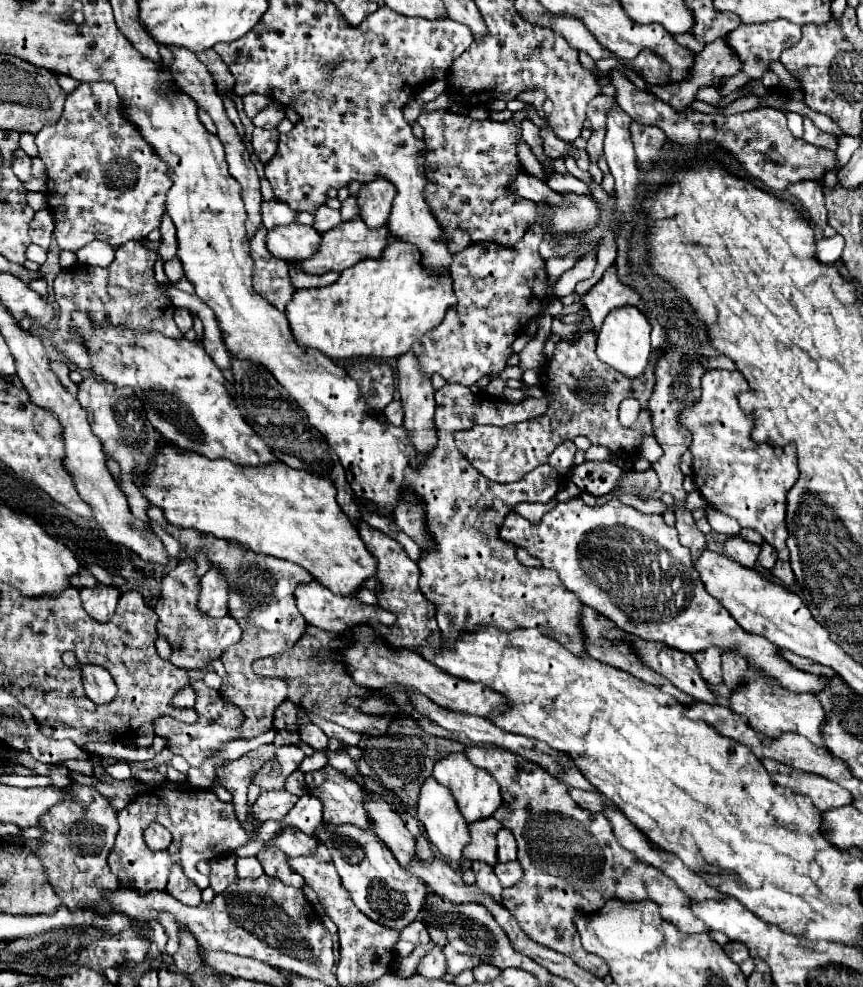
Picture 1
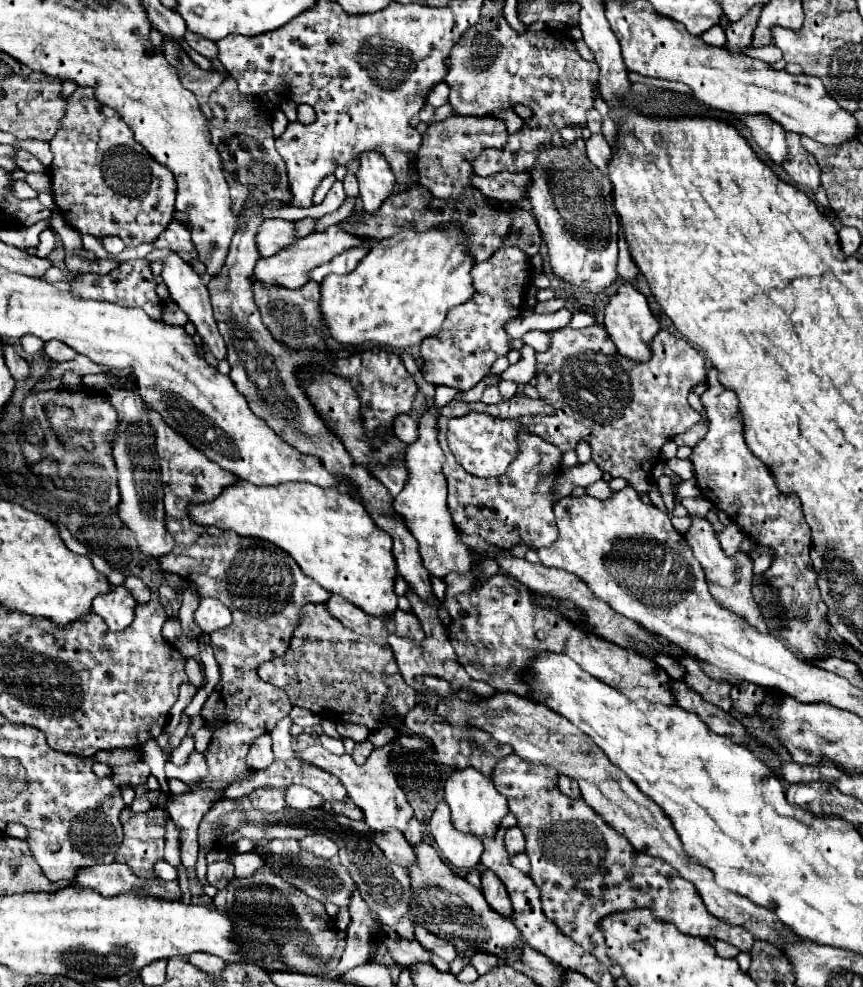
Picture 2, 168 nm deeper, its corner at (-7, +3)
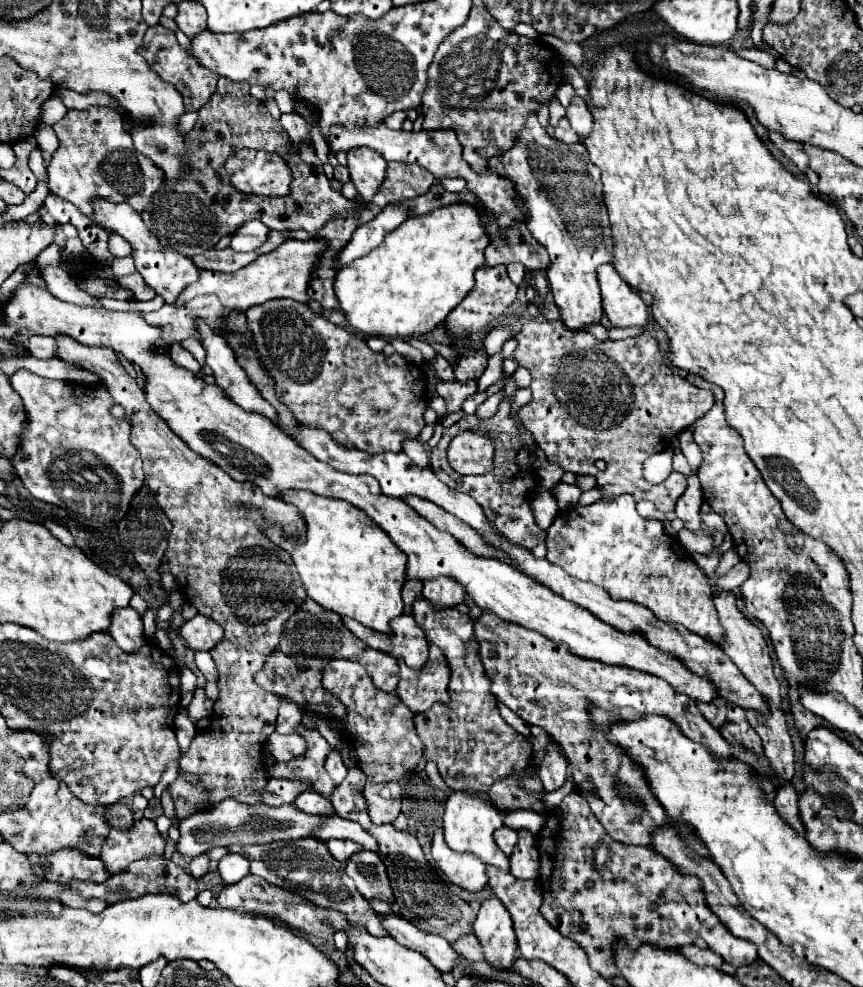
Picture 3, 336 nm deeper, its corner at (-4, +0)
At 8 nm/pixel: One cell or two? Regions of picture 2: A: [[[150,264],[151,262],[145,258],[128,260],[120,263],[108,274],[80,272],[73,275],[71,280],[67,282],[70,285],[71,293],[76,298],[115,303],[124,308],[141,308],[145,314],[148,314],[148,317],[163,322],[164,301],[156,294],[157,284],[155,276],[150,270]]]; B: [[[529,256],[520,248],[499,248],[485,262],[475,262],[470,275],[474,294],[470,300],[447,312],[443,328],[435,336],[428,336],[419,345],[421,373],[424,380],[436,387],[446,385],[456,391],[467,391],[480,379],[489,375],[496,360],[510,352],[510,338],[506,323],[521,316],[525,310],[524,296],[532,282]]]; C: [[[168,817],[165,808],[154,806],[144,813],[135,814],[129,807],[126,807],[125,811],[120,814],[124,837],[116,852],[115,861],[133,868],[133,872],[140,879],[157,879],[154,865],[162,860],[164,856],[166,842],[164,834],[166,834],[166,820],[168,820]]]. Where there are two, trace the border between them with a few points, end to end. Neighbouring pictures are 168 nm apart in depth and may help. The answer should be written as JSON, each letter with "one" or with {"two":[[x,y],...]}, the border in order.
{"A":"one","B":"one","C":"one"}

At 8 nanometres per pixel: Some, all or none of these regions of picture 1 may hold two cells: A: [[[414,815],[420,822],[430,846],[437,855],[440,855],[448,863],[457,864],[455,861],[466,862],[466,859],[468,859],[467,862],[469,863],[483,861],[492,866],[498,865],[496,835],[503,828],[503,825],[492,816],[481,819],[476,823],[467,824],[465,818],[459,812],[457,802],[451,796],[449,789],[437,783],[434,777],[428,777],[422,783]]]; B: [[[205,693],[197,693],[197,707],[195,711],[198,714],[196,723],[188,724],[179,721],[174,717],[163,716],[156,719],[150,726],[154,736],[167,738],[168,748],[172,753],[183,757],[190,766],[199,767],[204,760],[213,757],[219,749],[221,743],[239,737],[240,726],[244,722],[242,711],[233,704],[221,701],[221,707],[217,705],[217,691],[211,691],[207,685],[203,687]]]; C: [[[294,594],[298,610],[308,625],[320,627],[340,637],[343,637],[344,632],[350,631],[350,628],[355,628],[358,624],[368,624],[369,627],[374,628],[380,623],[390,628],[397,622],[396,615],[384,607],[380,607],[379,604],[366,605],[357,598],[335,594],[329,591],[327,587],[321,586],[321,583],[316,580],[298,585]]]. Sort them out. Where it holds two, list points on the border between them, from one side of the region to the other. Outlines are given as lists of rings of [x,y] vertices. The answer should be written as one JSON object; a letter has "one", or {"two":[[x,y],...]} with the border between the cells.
{"A":{"two":[[468,824],[467,828],[470,838],[461,852],[463,860]]},"B":"one","C":"one"}

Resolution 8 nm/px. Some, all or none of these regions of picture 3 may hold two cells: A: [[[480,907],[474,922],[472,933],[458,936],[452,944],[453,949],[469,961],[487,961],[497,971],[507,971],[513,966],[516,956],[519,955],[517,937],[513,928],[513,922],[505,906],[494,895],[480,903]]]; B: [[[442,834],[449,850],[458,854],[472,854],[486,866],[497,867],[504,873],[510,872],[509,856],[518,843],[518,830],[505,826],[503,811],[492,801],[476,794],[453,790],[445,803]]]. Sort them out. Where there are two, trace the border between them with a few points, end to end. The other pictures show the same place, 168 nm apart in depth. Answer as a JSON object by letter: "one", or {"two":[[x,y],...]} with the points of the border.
{"A":{"two":[[472,932],[480,945],[483,959]]},"B":{"two":[[503,823],[493,833],[492,837],[498,847],[508,856]]}}

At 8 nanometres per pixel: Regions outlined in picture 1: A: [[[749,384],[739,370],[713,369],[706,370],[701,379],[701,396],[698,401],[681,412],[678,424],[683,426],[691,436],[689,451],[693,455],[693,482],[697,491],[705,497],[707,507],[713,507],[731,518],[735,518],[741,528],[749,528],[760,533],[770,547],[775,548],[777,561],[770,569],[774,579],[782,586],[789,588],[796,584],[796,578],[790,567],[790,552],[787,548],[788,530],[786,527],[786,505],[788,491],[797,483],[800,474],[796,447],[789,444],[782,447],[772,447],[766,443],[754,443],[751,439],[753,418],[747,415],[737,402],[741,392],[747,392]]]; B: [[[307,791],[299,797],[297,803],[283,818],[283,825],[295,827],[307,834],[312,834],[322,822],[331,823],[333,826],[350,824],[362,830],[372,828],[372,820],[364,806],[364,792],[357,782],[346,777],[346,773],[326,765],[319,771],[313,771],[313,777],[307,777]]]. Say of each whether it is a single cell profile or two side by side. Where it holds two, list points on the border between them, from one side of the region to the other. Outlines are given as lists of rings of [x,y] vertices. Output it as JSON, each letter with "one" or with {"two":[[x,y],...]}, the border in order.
{"A":"one","B":{"two":[[308,794],[314,796],[321,803],[322,821]]}}

